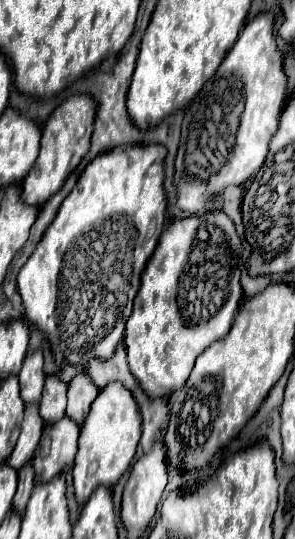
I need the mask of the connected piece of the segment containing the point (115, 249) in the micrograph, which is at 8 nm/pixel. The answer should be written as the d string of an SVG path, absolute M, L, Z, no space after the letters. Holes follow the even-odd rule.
M119 146L103 152L83 170L71 194L61 204L55 220L45 230L35 252L19 272L17 288L23 300L25 318L37 326L51 342L53 356L59 366L89 364L91 360L109 360L123 340L125 322L139 290L141 272L151 258L159 236L165 228L165 190L163 190L163 158L165 146ZM63 266L63 314L55 314L59 298L59 274Z

